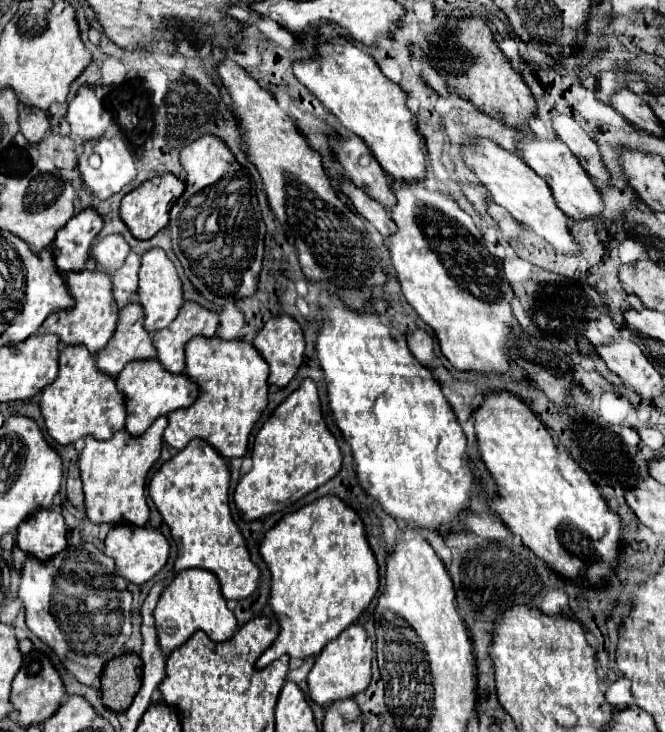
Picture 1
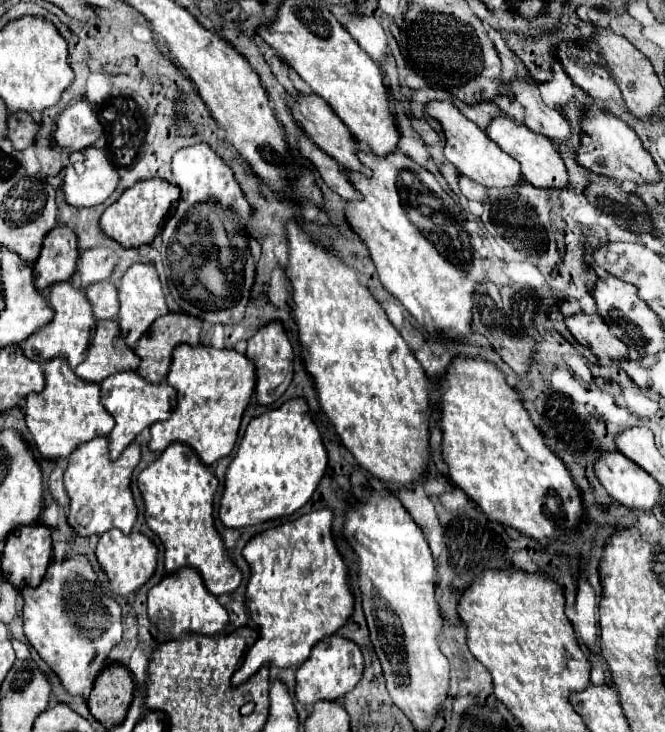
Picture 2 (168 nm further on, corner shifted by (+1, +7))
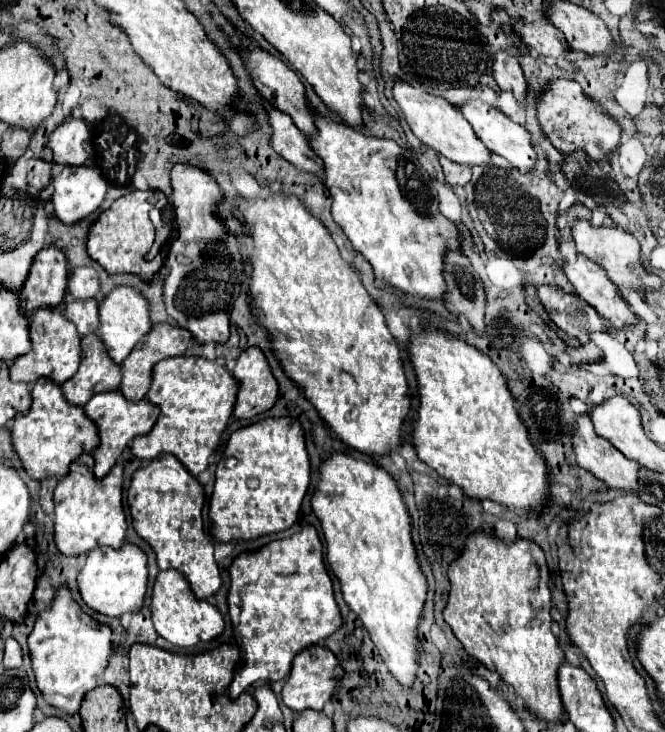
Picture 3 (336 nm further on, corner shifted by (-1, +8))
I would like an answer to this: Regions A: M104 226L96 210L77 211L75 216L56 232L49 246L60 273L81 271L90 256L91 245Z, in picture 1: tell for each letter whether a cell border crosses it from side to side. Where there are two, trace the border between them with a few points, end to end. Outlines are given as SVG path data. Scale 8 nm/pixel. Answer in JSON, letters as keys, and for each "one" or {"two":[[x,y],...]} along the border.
{"A":"one"}

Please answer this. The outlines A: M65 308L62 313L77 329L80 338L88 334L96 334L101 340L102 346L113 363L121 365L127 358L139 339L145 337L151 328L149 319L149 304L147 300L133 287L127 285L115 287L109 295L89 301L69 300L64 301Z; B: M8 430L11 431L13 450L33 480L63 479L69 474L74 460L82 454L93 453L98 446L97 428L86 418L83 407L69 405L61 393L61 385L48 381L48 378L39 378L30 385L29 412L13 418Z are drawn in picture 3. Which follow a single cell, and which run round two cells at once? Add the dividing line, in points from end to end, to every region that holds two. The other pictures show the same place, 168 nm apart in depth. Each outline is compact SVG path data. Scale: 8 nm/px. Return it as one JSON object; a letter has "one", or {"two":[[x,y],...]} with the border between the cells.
{"A":{"two":[[99,298],[97,301],[96,333]]},"B":"one"}

